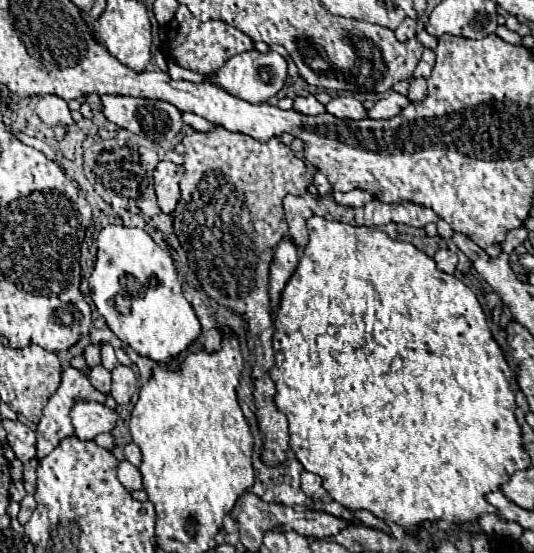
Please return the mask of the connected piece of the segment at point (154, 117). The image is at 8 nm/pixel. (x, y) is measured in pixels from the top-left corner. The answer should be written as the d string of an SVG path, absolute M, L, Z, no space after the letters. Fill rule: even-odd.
M100 95L100 101L104 107L102 109L104 115L112 123L116 123L118 127L124 127L136 135L144 135L150 141L174 139L184 127L180 111L166 101L146 101L142 97L120 97L120 95Z

